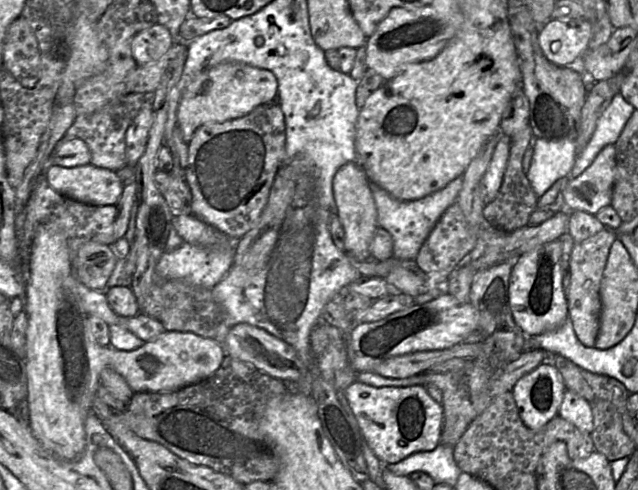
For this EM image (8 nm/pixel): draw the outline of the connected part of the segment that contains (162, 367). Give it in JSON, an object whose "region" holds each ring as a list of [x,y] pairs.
{"region":[[[54,223],[39,224],[30,248],[27,281],[24,287],[24,310],[27,314],[25,361],[27,375],[27,406],[29,425],[42,447],[61,460],[74,460],[86,446],[85,421],[92,410],[101,372],[112,369],[120,374],[133,392],[172,392],[199,382],[213,374],[226,357],[222,343],[193,333],[165,331],[132,351],[120,351],[110,345],[101,346],[92,337],[89,314],[85,311],[76,292],[73,257],[69,241]]]}

